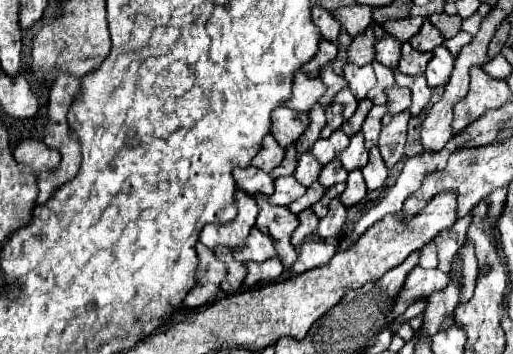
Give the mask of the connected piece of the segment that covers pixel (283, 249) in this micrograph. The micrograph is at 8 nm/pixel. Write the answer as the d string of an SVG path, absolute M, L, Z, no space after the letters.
M254 194L260 214L256 220L256 228L268 236L272 236L276 244L278 258L286 268L292 266L292 262L297 260L296 248L290 244L290 236L298 226L298 216L292 214L286 206L274 206L268 202L266 196Z

